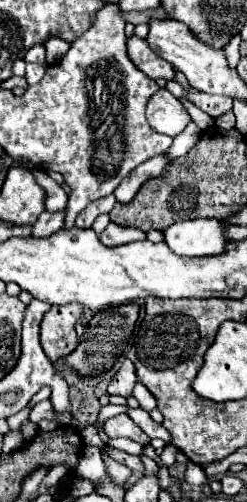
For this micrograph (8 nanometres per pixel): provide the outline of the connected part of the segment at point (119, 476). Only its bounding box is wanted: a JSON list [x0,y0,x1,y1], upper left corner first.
[102,453,132,485]

